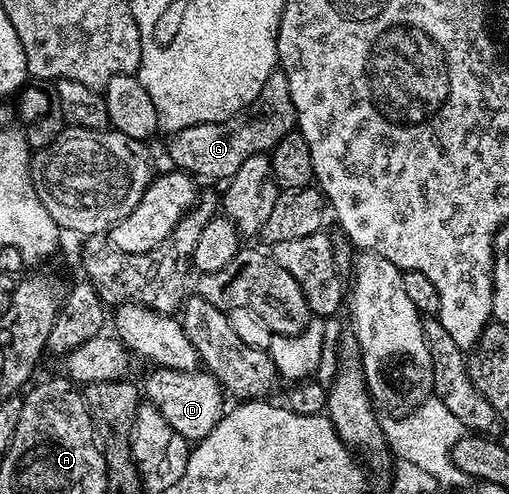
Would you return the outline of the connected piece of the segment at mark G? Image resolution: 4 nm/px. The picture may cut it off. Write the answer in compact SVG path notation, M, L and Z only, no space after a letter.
M276 69L250 107L220 123L202 123L174 132L167 151L178 170L195 177L200 175L203 179L227 181L241 165L245 165L245 161L249 161L249 157L270 152L295 126L295 106L289 93L289 81L282 70Z

